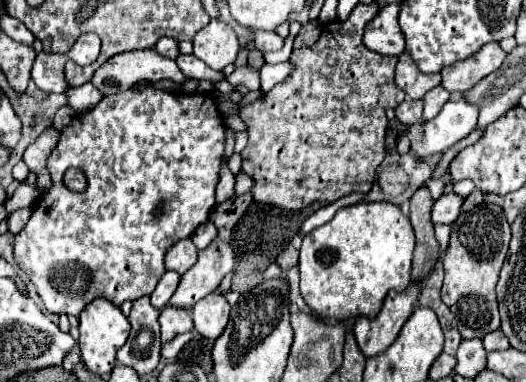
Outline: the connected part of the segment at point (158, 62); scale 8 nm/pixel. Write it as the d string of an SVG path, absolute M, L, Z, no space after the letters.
M133 50L109 58L97 68L91 82L103 92L103 96L123 92L139 80L163 80L171 78L179 84L189 82L177 68L175 60L159 56L155 50Z

